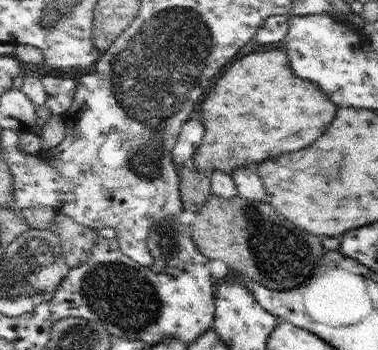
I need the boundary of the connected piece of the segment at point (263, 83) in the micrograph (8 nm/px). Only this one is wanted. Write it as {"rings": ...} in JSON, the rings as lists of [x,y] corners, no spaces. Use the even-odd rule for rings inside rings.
{"rings":[[[283,50],[249,53],[231,63],[207,93],[205,113],[201,105],[205,137],[191,159],[195,169],[207,179],[216,169],[232,175],[234,169],[246,167],[247,163],[257,165],[269,155],[293,153],[311,145],[323,135],[338,109],[317,85],[293,75],[289,56]]]}

